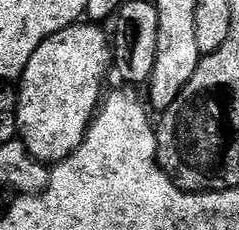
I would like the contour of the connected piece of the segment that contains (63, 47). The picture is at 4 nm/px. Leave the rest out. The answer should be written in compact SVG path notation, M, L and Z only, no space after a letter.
M76 23L57 31L57 35L49 35L37 51L33 51L33 59L23 69L23 76L18 78L19 94L19 132L18 140L37 160L44 163L64 161L87 137L87 128L101 104L104 96L103 80L113 69L113 50L108 34L102 33L95 23Z

